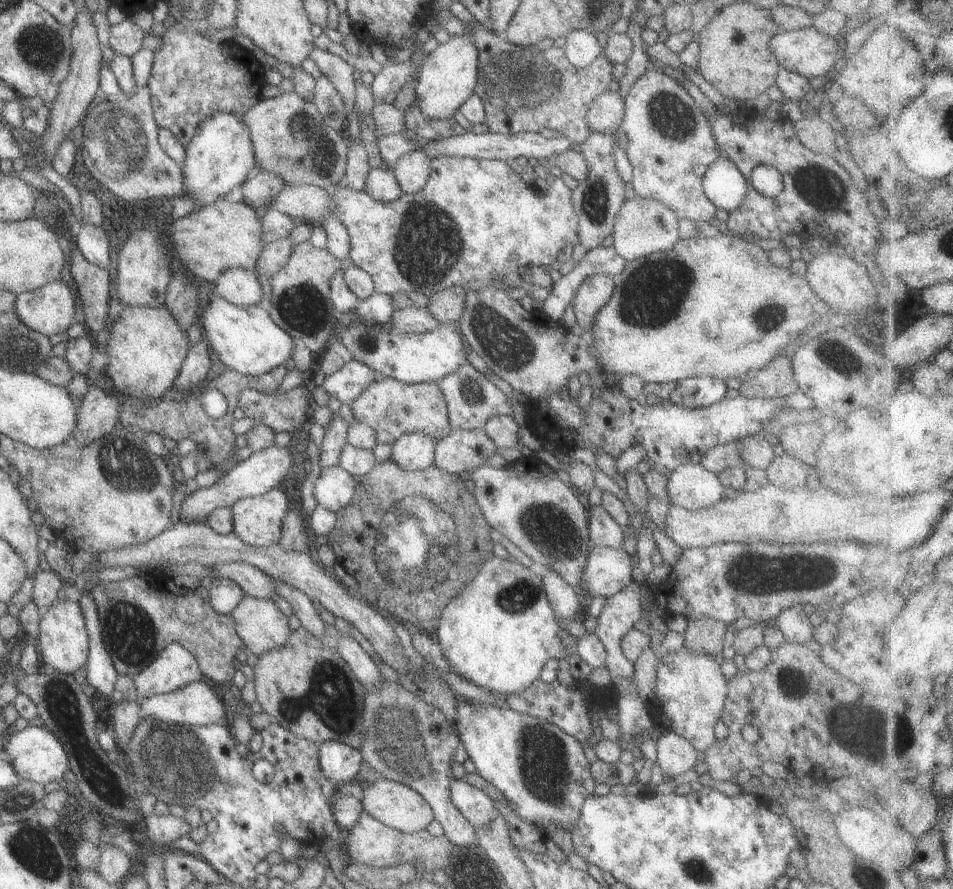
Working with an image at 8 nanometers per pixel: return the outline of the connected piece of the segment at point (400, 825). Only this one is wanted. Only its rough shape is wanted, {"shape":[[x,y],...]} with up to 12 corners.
{"shape":[[377,778],[362,784],[362,810],[398,832],[434,819],[423,797]]}

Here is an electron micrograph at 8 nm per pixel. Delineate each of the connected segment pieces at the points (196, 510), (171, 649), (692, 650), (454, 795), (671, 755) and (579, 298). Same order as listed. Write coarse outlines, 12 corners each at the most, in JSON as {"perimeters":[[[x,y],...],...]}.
{"perimeters":[[[288,447],[235,459],[213,485],[182,500],[179,522],[203,523],[214,509],[278,487]],[[169,643],[131,678],[135,700],[201,680],[193,654]],[[688,620],[682,646],[692,655],[721,654],[726,624]],[[451,778],[453,806],[474,832],[498,815],[492,800]],[[678,734],[655,741],[657,764],[675,777],[691,770],[695,749]],[[587,275],[575,289],[575,323],[590,330],[610,299],[615,278]]]}

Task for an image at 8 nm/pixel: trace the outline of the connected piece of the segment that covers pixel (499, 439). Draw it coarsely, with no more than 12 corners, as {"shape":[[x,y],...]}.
{"shape":[[509,415],[489,417],[482,431],[496,447],[528,450],[517,444],[520,422]]}

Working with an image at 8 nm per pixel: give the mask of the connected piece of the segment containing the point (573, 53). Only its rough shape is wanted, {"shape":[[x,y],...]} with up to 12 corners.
{"shape":[[568,32],[562,49],[575,68],[591,64],[603,52],[596,36]]}

